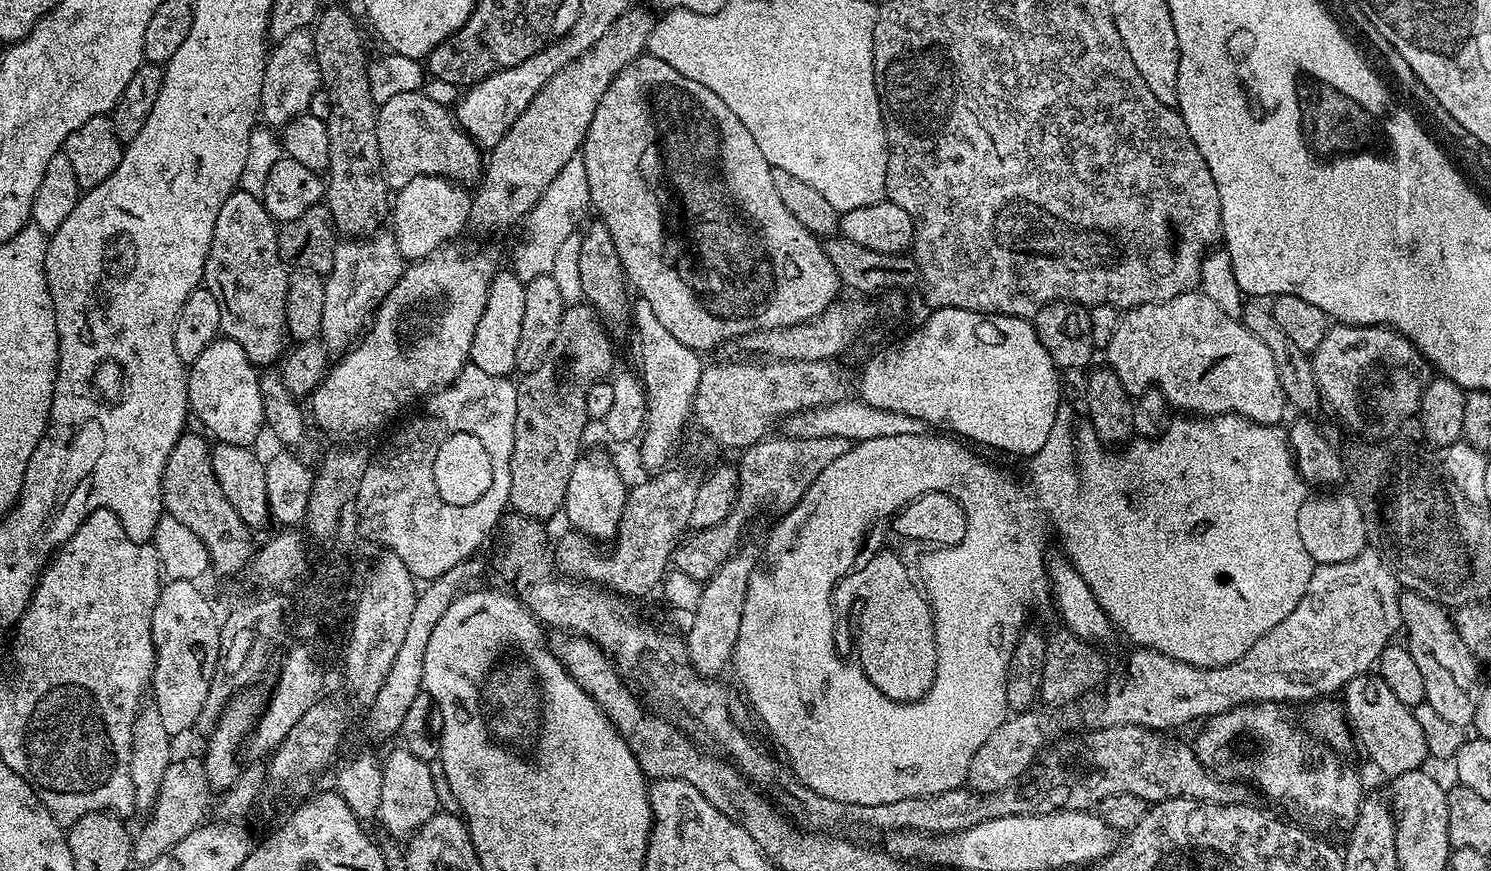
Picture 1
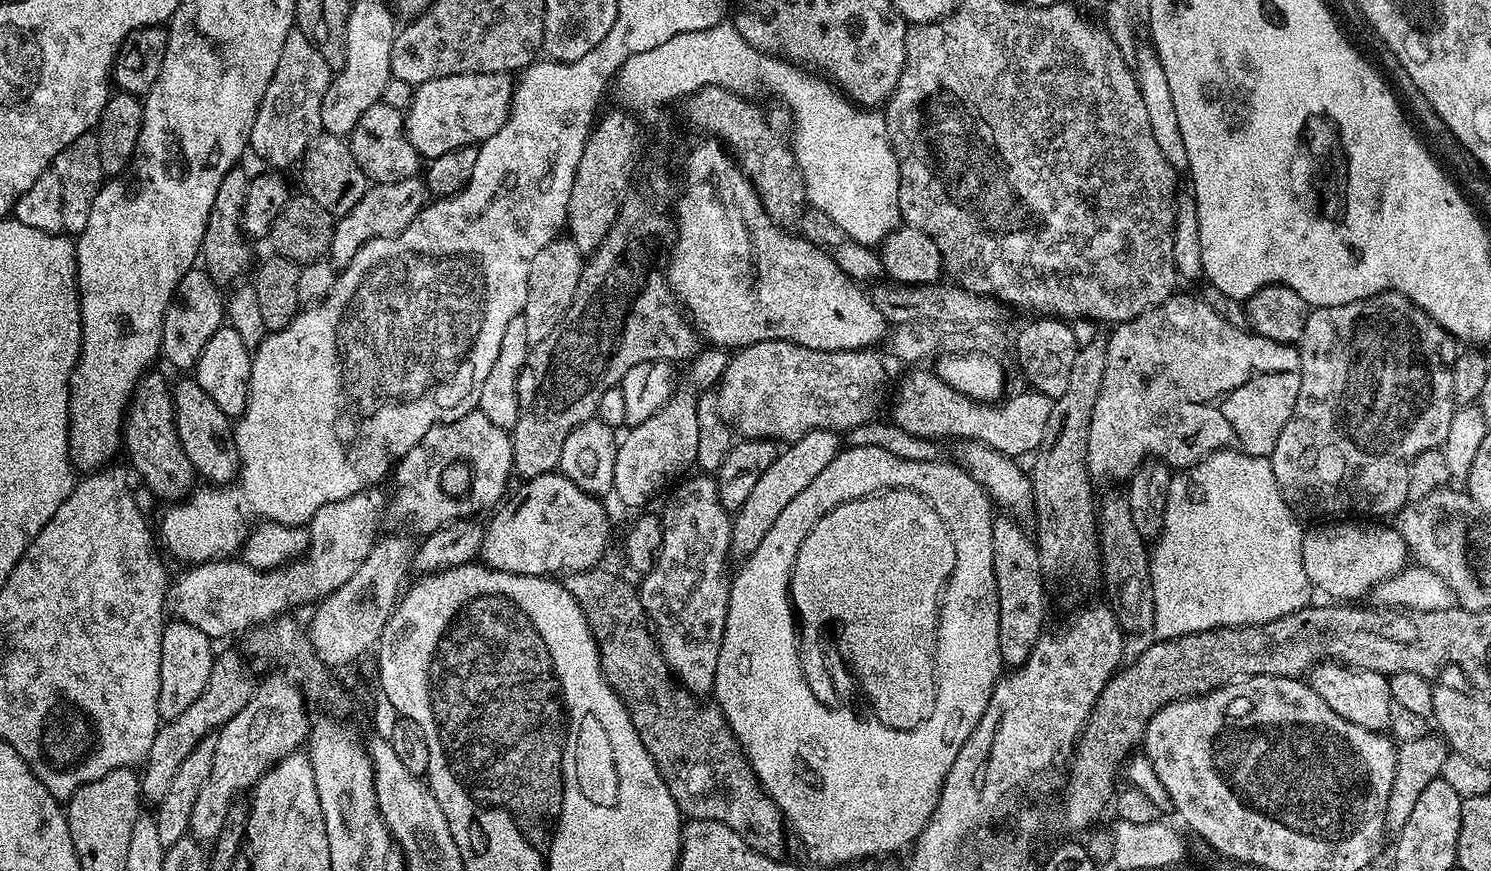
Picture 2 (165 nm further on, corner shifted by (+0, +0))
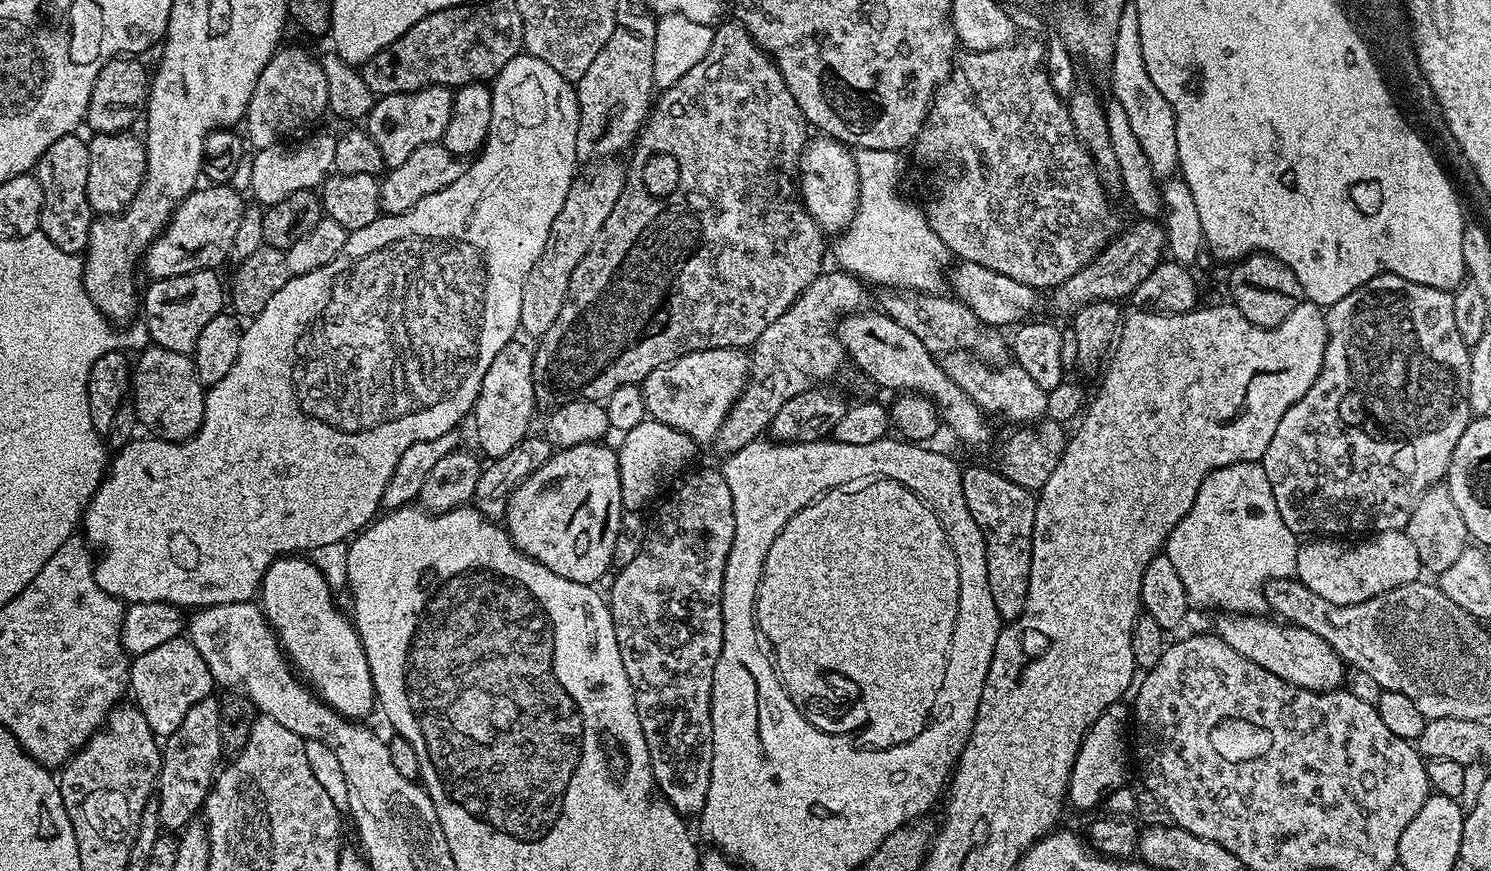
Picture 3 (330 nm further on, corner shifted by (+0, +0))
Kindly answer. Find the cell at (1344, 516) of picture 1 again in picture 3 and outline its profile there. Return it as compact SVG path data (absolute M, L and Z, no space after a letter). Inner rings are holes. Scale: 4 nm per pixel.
M1405 531L1375 533L1356 544L1318 536L1303 541L1296 551L1296 575L1308 589L1335 605L1354 605L1400 585L1412 584L1422 574L1418 550Z

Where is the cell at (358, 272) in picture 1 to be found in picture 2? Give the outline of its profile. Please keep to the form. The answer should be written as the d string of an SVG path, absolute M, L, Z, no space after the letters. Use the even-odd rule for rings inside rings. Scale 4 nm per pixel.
M419 175L402 178L402 182L373 183L366 190L366 194L362 194L358 206L354 206L354 210L350 210L335 221L330 253L333 265L349 264L354 258L354 254L358 254L360 247L374 238L393 236L406 230L406 226L410 226L410 222L414 222L416 215L423 210L429 200L428 185Z

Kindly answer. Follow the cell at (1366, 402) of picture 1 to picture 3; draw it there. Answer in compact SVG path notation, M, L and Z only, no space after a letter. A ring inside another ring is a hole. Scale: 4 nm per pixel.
M1383 272L1327 309L1324 321L1328 327L1328 341L1326 354L1322 358L1322 370L1318 378L1314 378L1314 386L1310 386L1310 390L1306 390L1306 394L1302 394L1302 398L1298 398L1298 402L1286 410L1286 414L1282 414L1282 422L1278 422L1278 430L1274 430L1274 438L1270 438L1270 446L1266 446L1262 461L1264 478L1272 491L1272 502L1280 515L1280 523L1285 524L1296 537L1308 538L1313 534L1323 534L1329 538L1344 538L1349 535L1347 532L1375 534L1404 530L1424 492L1432 485L1439 485L1447 477L1454 446L1458 446L1462 430L1466 430L1468 421L1473 419L1468 401L1472 354L1462 334L1458 334L1452 298L1451 291L1435 284L1410 282L1393 272Z

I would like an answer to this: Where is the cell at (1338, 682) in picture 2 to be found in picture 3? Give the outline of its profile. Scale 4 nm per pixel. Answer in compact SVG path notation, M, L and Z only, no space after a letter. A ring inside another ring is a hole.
M1217 611L1214 635L1222 638L1226 646L1238 650L1242 658L1250 658L1250 662L1258 662L1262 670L1270 670L1270 674L1278 674L1286 682L1299 688L1315 692L1335 692L1345 683L1346 665L1344 659L1326 642L1326 638L1318 638L1314 630L1299 628L1296 624L1260 620L1256 614Z

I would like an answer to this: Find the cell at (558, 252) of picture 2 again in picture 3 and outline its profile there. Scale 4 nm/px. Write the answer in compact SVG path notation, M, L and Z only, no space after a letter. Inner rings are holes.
M600 162L597 168L589 172L581 171L572 182L570 194L566 194L566 202L562 202L562 210L558 210L558 218L554 218L554 226L550 226L550 238L546 242L546 250L534 262L526 282L522 286L522 314L519 331L525 337L539 338L554 326L554 318L558 318L558 310L562 310L562 302L566 302L566 294L570 286L570 278L582 262L586 250L598 238L598 230L602 230L602 222L610 218L610 210L614 210L614 202L624 189L625 169L616 162Z

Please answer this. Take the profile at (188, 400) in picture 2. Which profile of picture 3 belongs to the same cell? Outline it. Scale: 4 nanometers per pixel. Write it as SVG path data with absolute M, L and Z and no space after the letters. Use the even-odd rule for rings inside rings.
M148 346L143 349L137 360L134 360L134 371L130 376L130 401L136 407L136 414L141 425L149 428L149 433L159 433L165 440L188 440L202 426L204 421L205 385L201 384L196 374L196 361L191 355L165 348Z

